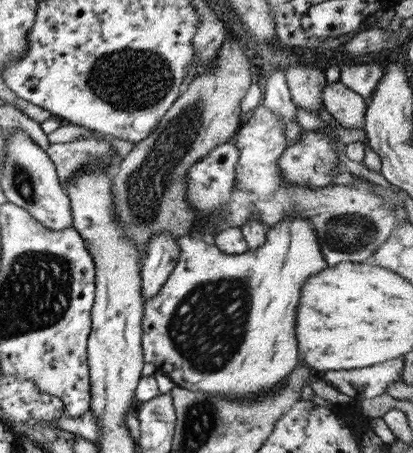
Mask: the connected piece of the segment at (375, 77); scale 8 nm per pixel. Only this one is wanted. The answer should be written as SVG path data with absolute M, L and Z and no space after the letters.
M346 56L348 62L344 62L344 57L342 58L342 63L340 64L340 78L339 81L349 88L349 90L360 94L365 100L368 100L372 95L372 92L377 90L377 84L381 82L381 78L383 78L383 68L377 62L367 62L362 64L353 64L350 61L350 57Z

